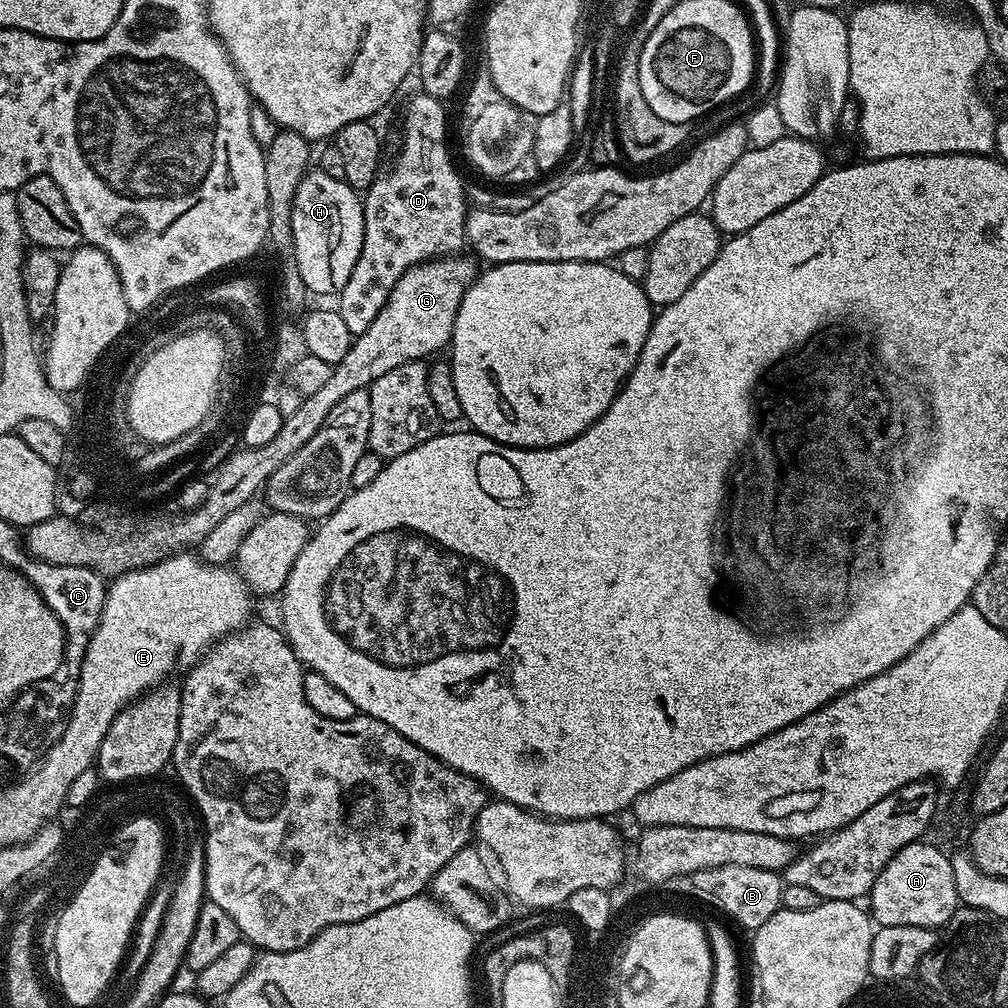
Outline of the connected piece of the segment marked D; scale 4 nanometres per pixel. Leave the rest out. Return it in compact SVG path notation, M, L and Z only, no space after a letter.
M417 95L404 108L400 149L392 169L381 171L362 196L362 250L350 274L350 282L338 293L338 311L353 337L363 334L370 322L378 318L406 270L427 260L455 256L466 244L464 220L470 208L466 203L466 184L460 181L448 149L446 104L436 97Z

